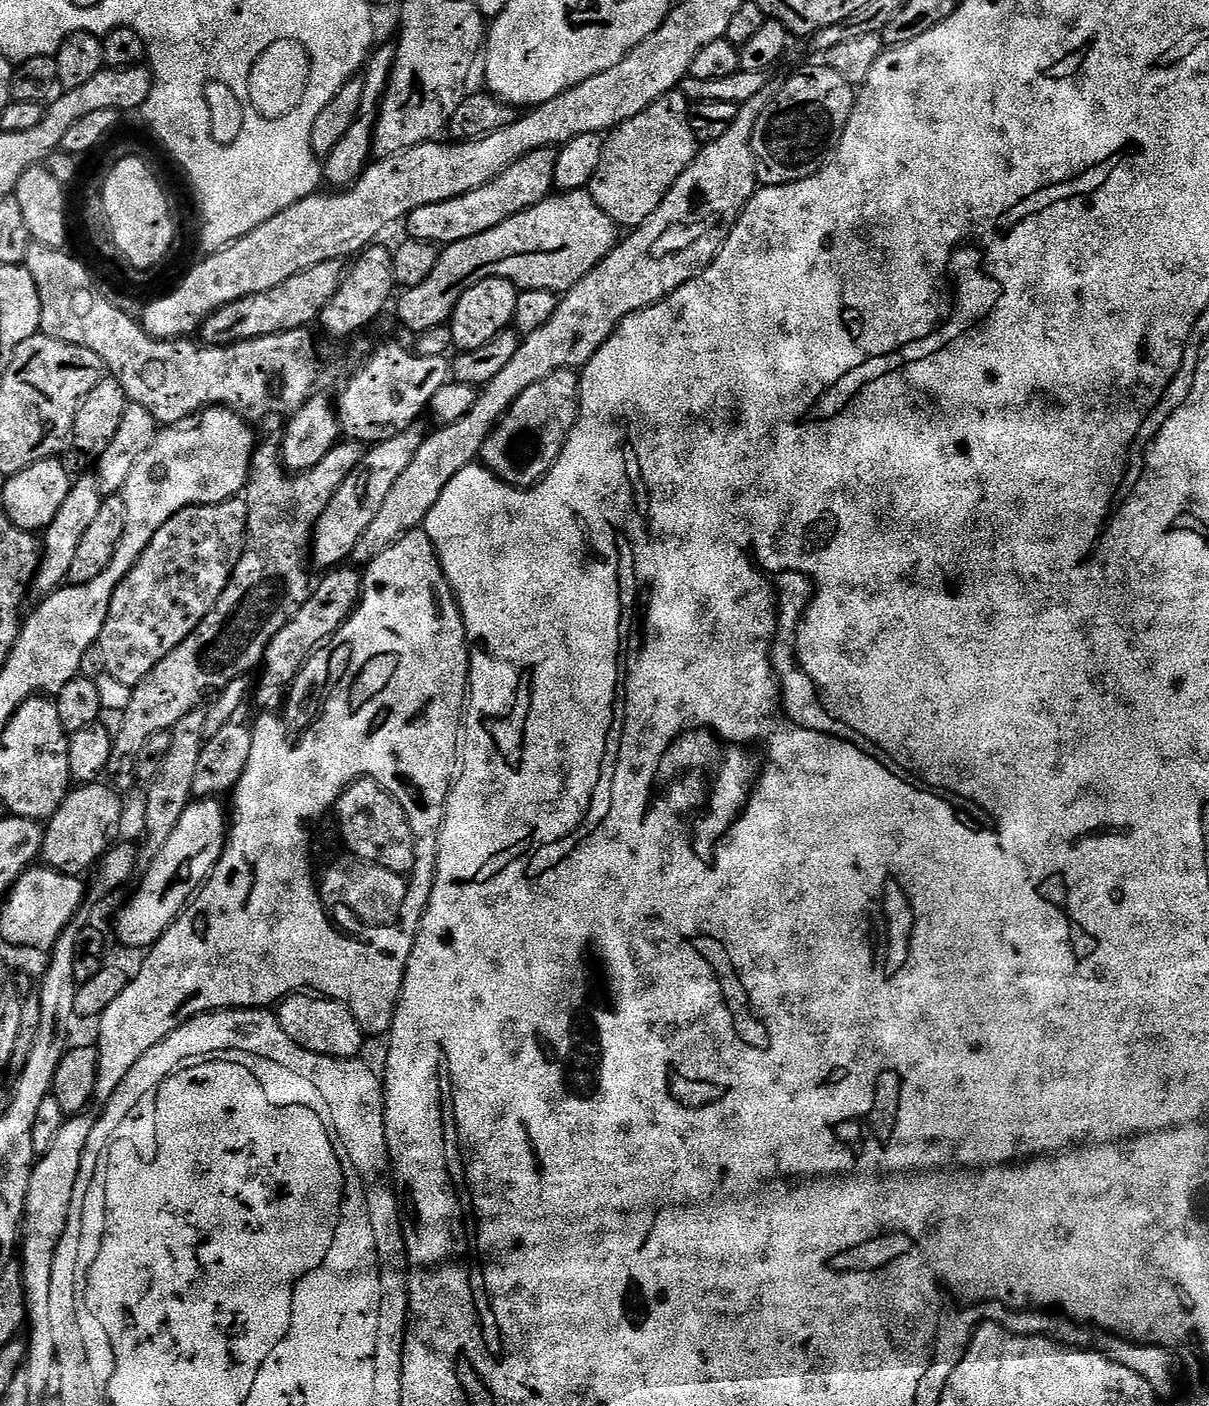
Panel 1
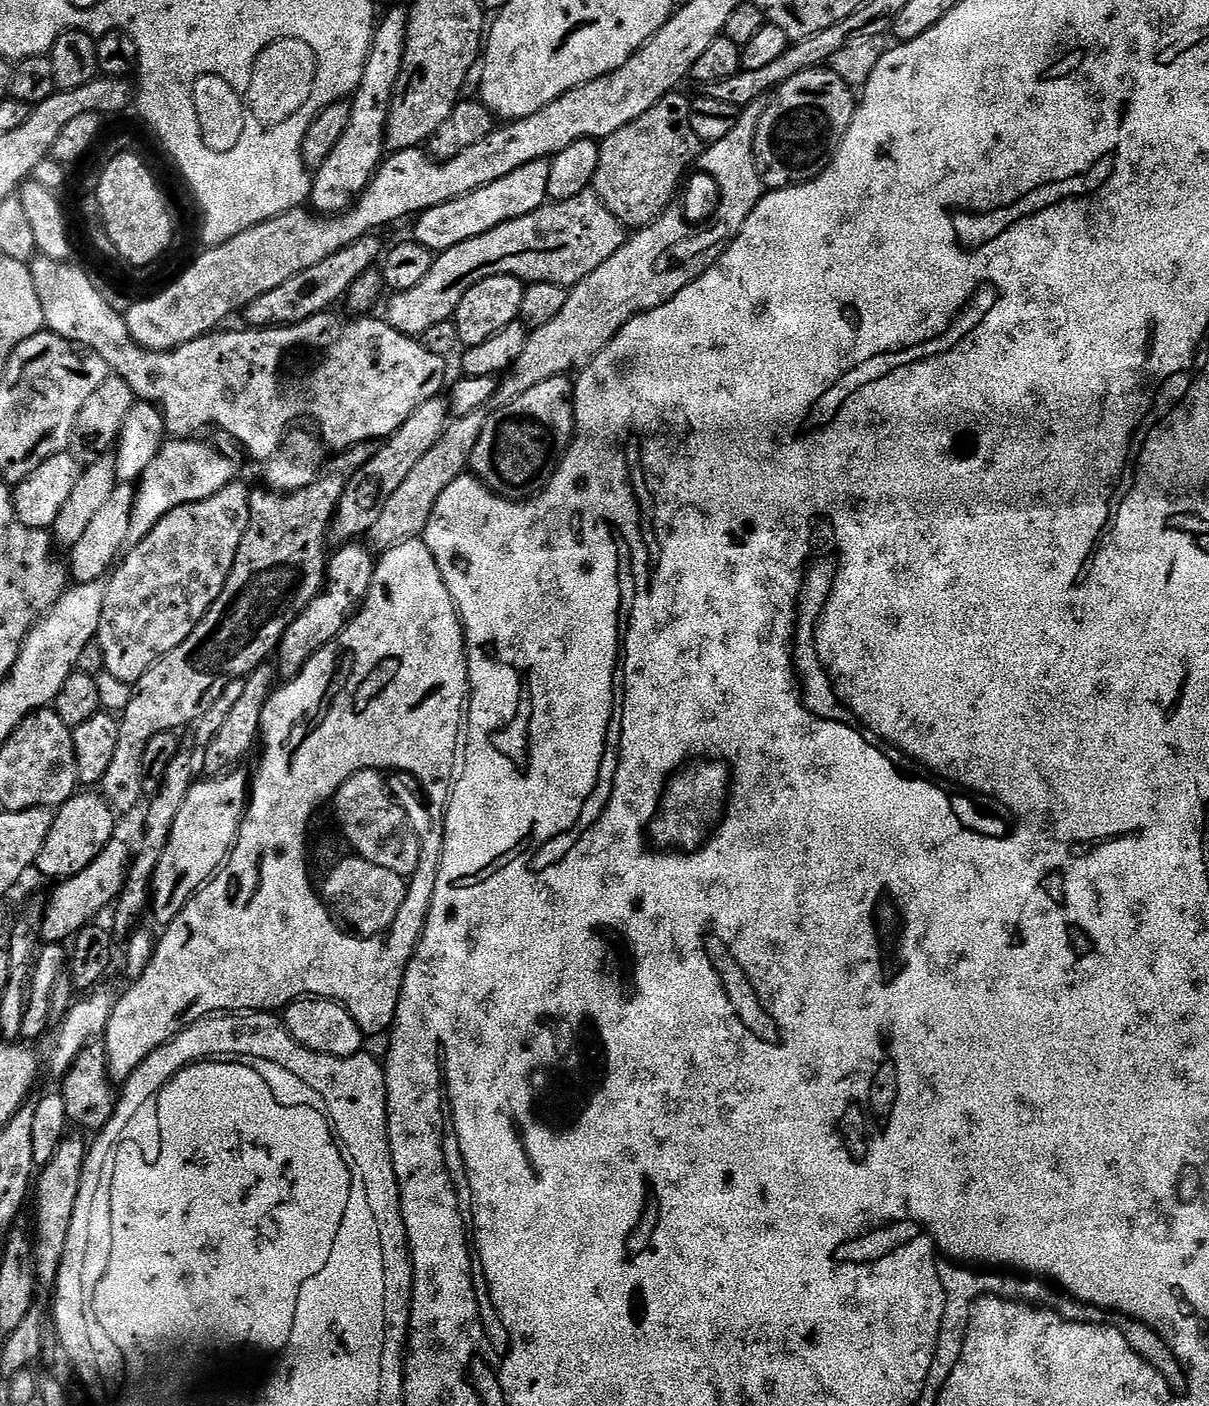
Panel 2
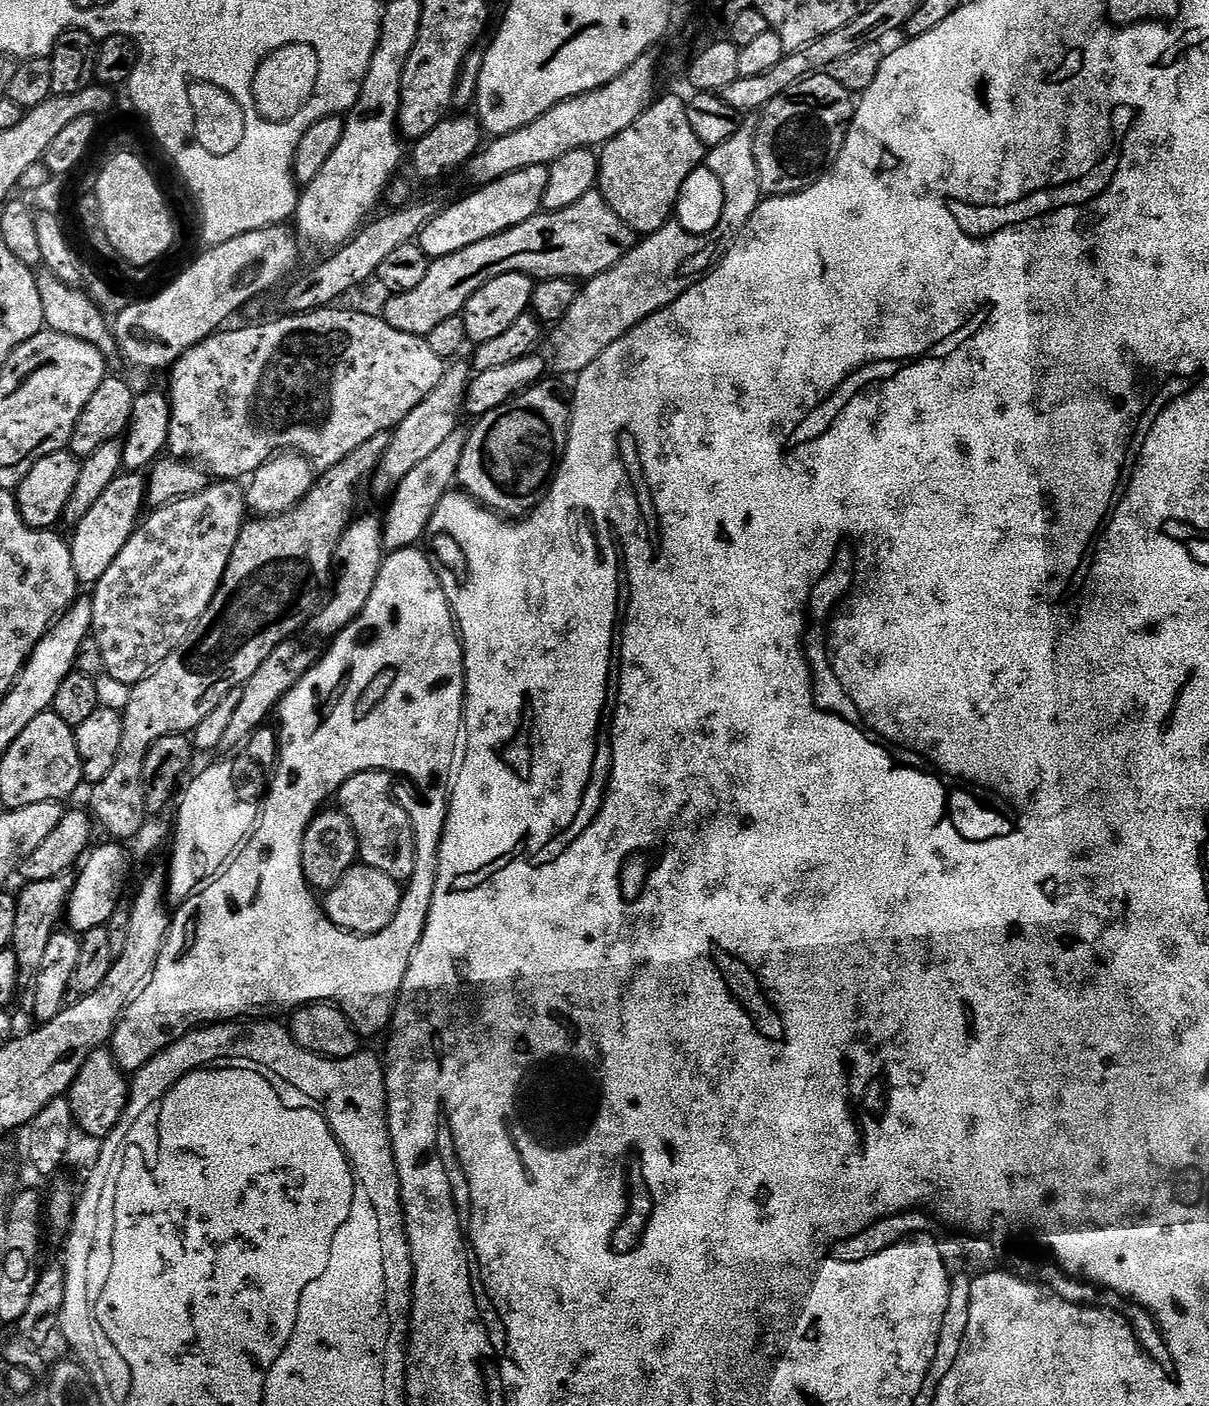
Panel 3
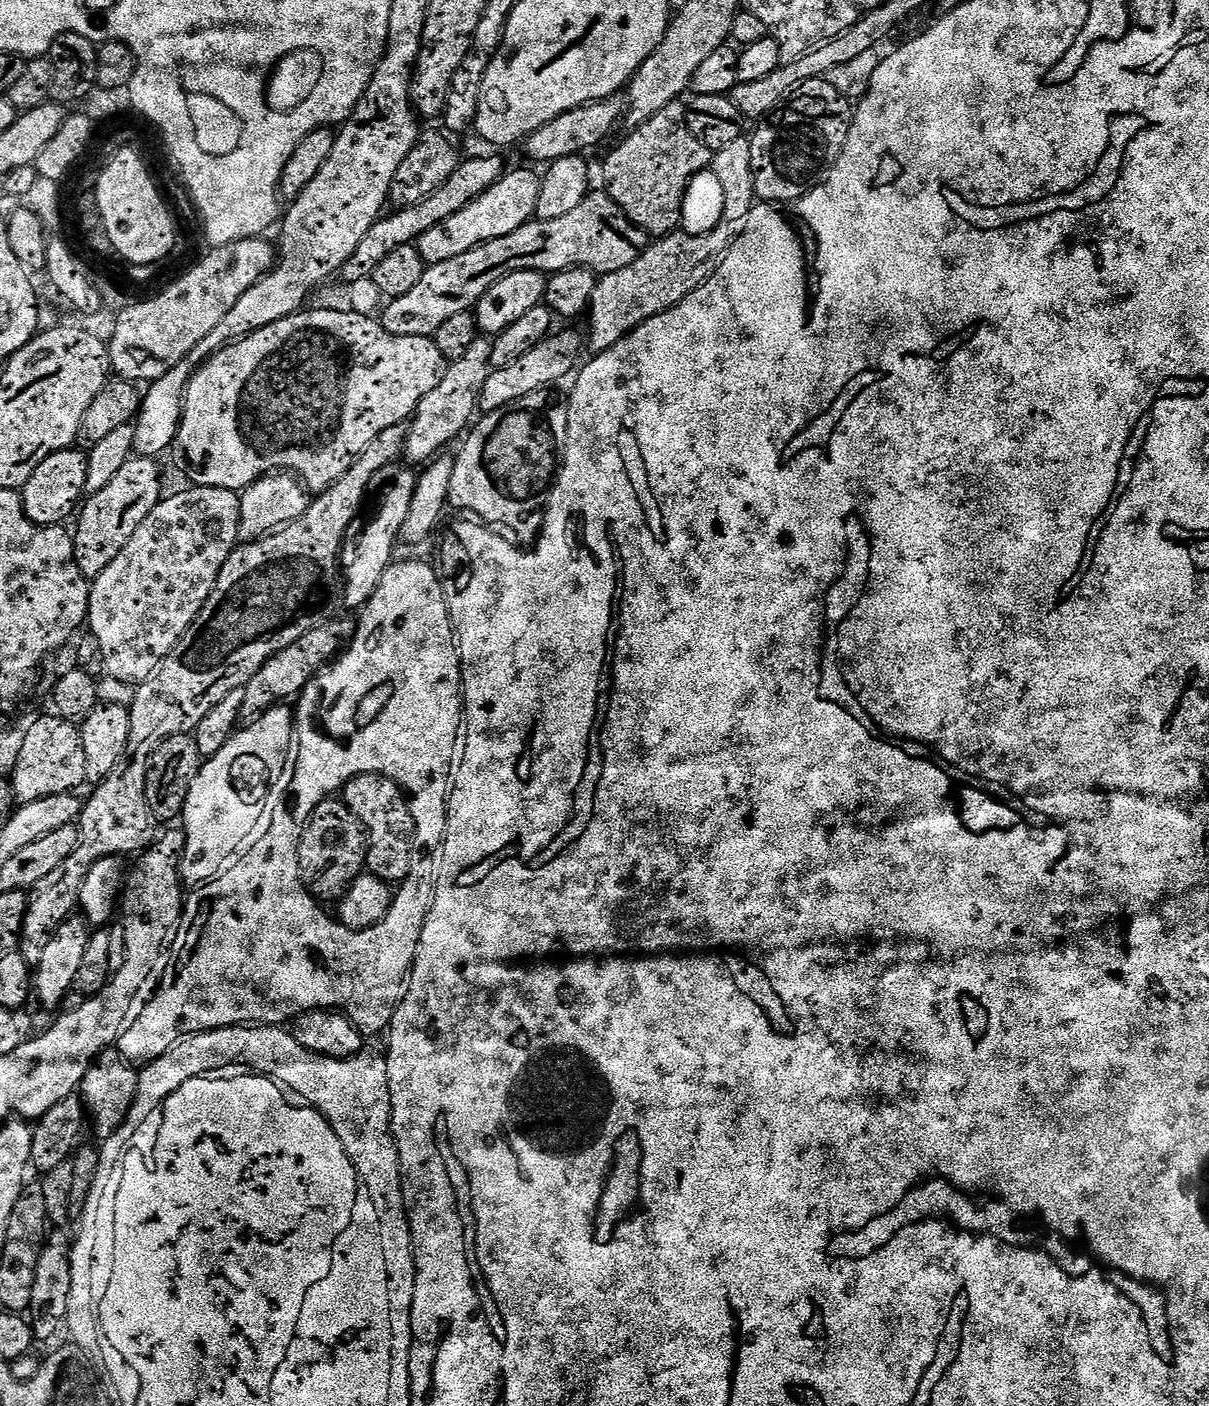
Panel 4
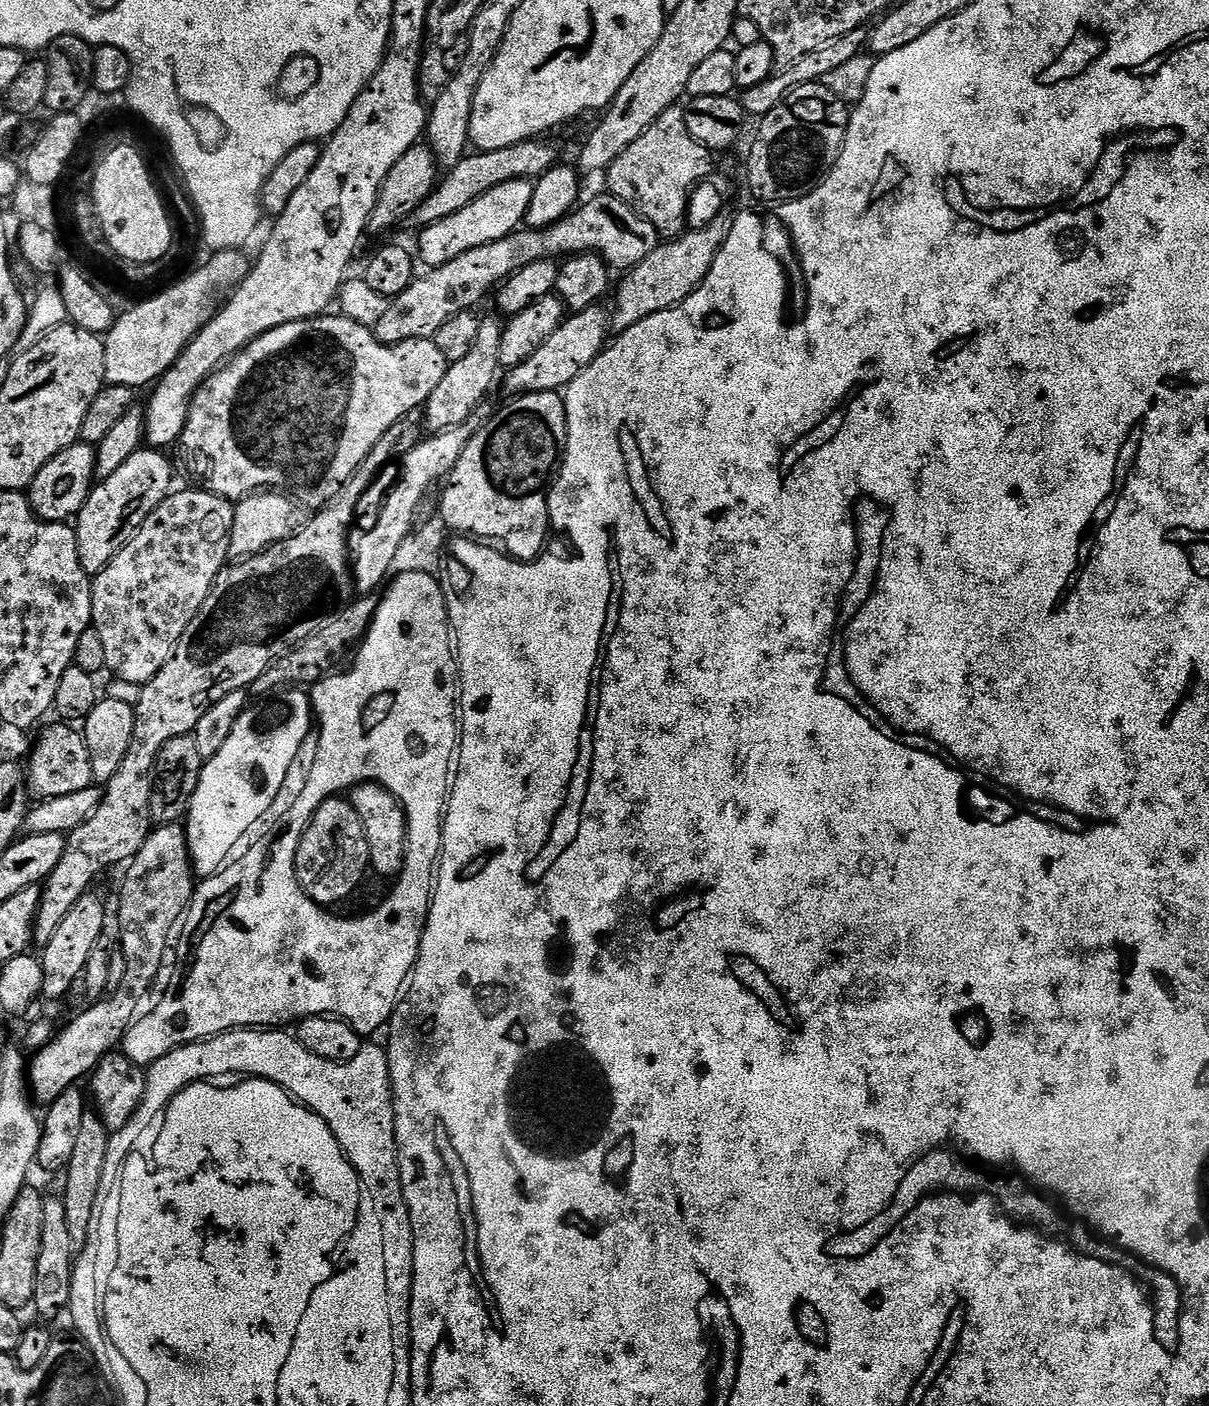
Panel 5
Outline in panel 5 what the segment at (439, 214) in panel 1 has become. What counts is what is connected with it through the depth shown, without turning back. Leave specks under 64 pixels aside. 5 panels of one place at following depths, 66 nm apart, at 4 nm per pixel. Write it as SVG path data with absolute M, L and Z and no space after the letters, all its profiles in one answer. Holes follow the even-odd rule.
M530 180L502 182L502 186L494 186L490 194L482 194L478 202L470 202L466 210L458 210L458 214L450 214L450 218L442 218L442 222L434 222L434 226L423 229L419 233L419 263L428 264L424 266L429 269L446 266L446 262L454 262L458 254L466 254L490 242L505 240L524 224L524 215L532 201L532 185L533 181Z

